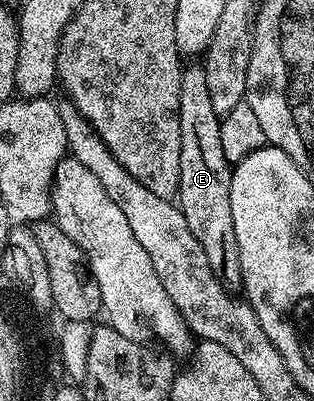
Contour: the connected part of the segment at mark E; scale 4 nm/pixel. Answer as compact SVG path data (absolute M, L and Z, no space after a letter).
M187 64L180 79L180 183L176 204L184 215L192 235L204 247L204 255L208 259L208 267L216 275L216 279L234 295L242 287L242 268L240 267L240 247L236 243L236 223L232 223L232 163L224 159L224 147L220 144L220 114L212 107L212 99L208 95L208 79L206 70L201 64Z

